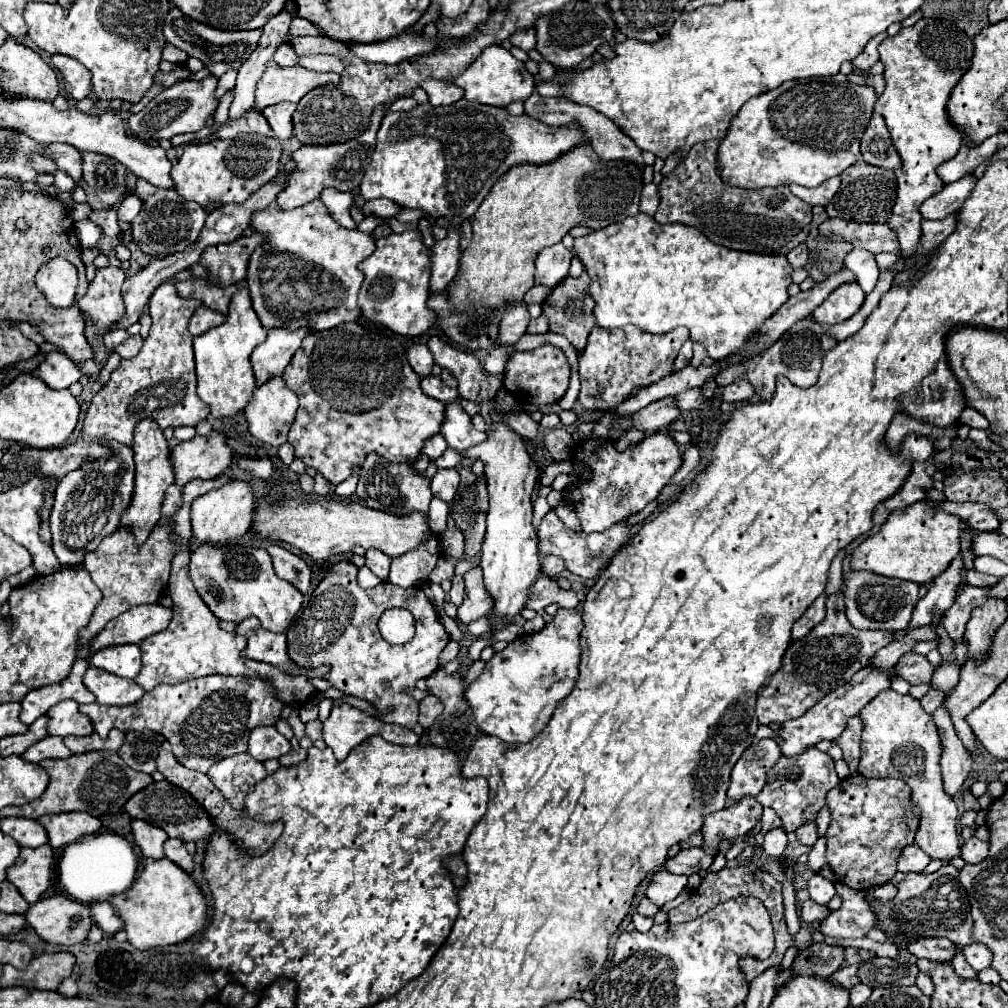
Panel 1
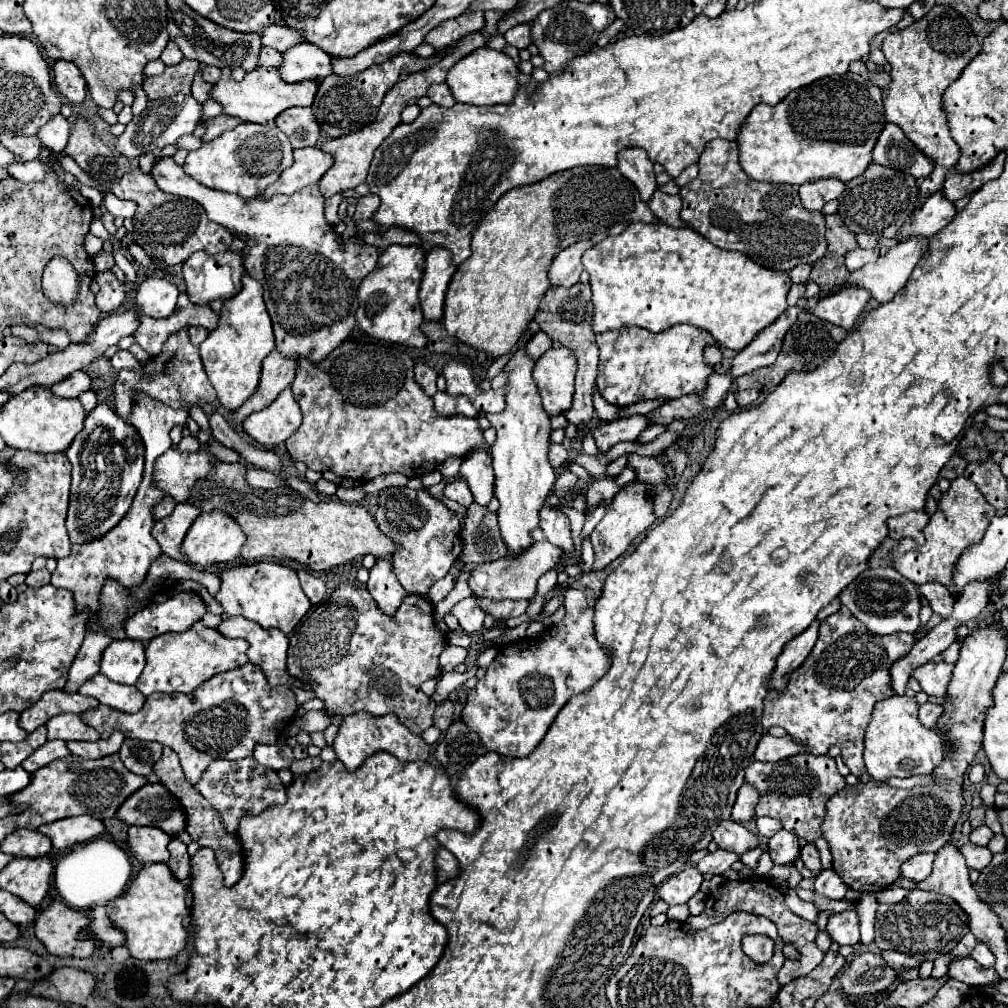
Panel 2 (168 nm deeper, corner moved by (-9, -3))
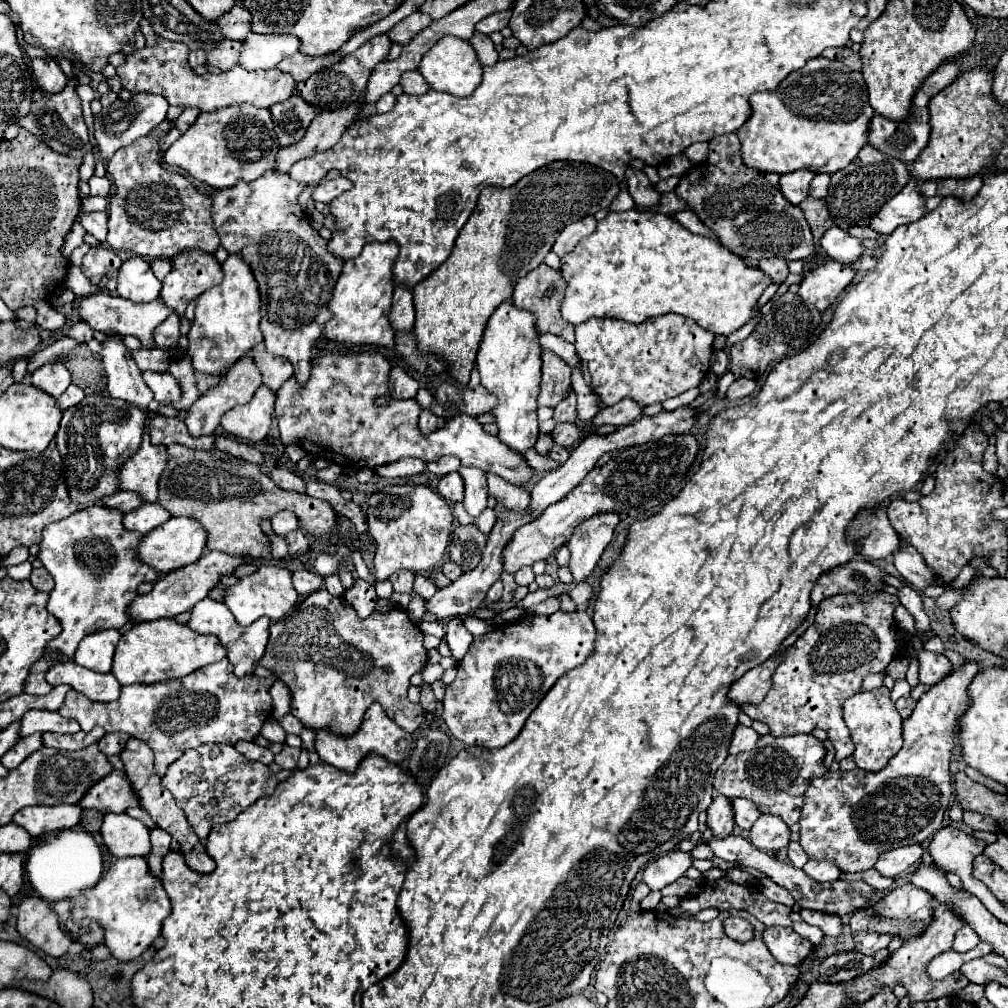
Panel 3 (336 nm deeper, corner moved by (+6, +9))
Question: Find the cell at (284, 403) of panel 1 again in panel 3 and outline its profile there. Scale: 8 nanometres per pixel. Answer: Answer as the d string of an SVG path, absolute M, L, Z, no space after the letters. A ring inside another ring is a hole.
M261 385L247 405L233 407L223 415L221 427L231 435L261 441L269 433L273 419L273 405L275 405L275 393L267 385Z

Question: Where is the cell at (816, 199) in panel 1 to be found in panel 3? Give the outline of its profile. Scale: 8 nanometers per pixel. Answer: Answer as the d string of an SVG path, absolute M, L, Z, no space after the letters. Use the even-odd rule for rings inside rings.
M799 169L789 175L781 175L779 187L785 195L785 199L793 205L799 205L809 195L809 183L813 181L815 173L809 169Z

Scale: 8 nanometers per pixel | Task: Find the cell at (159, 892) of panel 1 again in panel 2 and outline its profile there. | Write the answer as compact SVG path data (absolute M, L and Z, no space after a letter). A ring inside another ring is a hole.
M154 863L144 867L136 879L130 883L124 895L108 903L110 923L126 935L126 947L134 959L156 961L176 957L188 939L184 929L184 919L190 917L190 907L186 905L188 889L172 877L168 865Z

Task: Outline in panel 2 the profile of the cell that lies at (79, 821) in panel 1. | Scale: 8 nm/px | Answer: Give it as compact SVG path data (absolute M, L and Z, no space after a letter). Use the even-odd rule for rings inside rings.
M78 815L40 825L38 831L50 837L54 849L70 849L76 843L86 843L100 837L104 833L104 825L90 815Z

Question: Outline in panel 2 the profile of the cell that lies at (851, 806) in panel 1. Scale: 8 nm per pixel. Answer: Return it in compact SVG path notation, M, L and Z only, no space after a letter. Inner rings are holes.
M982 621L964 639L946 691L944 713L936 723L936 731L944 733L950 749L944 751L942 763L932 771L934 785L894 789L880 781L860 781L846 785L826 803L822 837L828 841L832 853L832 869L850 889L860 893L882 891L900 877L900 865L906 859L918 853L936 853L950 841L952 829L964 809L962 777L982 747L984 717L994 705L992 689L1002 673L1004 659L1006 639L1000 629L992 629Z

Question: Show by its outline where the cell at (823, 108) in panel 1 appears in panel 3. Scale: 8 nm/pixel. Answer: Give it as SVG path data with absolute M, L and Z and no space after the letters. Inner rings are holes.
M827 57L809 59L805 67L793 71L777 89L751 95L751 117L737 131L741 141L741 157L745 165L779 175L797 169L811 169L815 173L835 173L845 169L867 143L869 121L875 115L867 101L867 87L859 71L851 71L839 61Z

